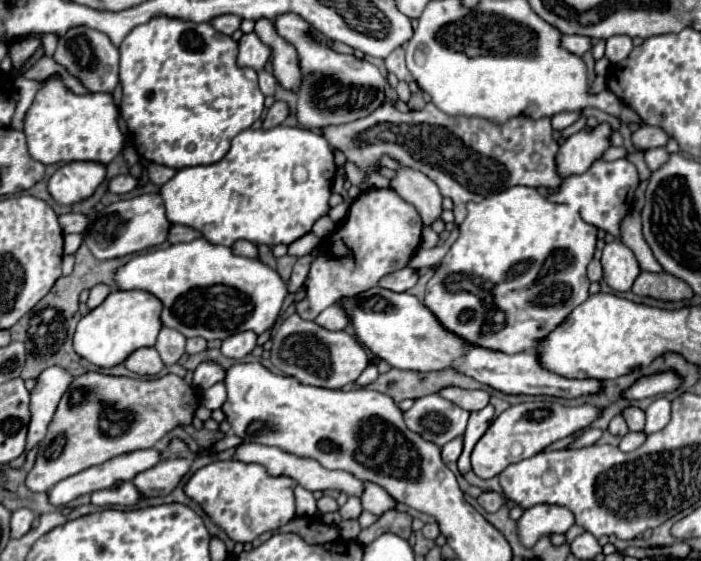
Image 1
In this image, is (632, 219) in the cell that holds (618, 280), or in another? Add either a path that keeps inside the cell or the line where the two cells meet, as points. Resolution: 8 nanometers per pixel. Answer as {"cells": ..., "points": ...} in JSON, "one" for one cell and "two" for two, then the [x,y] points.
{"cells":"two","points":[[618,239],[622,240],[632,249],[642,272]]}

